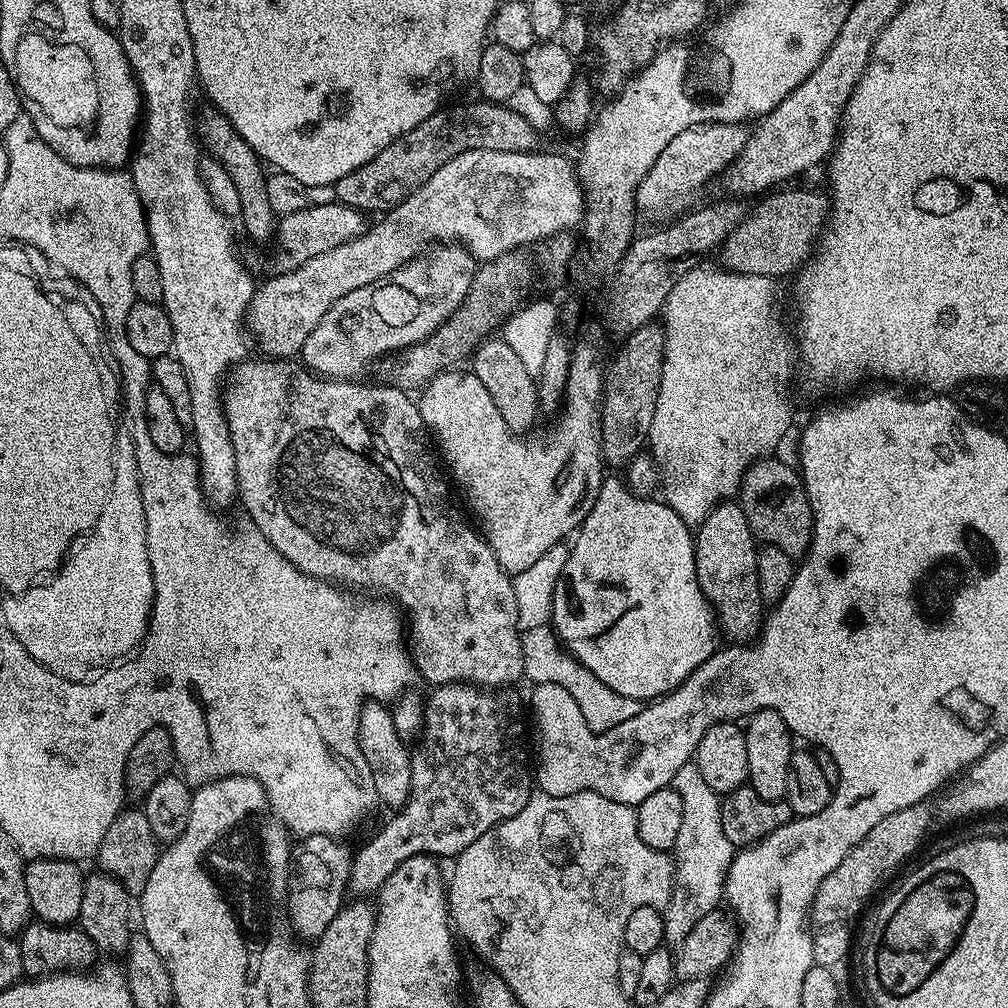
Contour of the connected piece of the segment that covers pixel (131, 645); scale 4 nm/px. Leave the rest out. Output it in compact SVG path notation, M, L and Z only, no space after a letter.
M121 427L117 431L114 486L98 522L89 532L76 537L76 541L68 547L63 564L49 579L53 579L49 584L37 583L20 595L9 595L2 604L2 622L12 631L14 638L18 638L18 642L22 642L25 650L38 663L46 666L46 670L75 684L87 684L117 662L131 657L148 635L148 625L154 615L158 580L152 571L146 542L146 514L140 489L136 445L137 441L132 440L130 429Z

